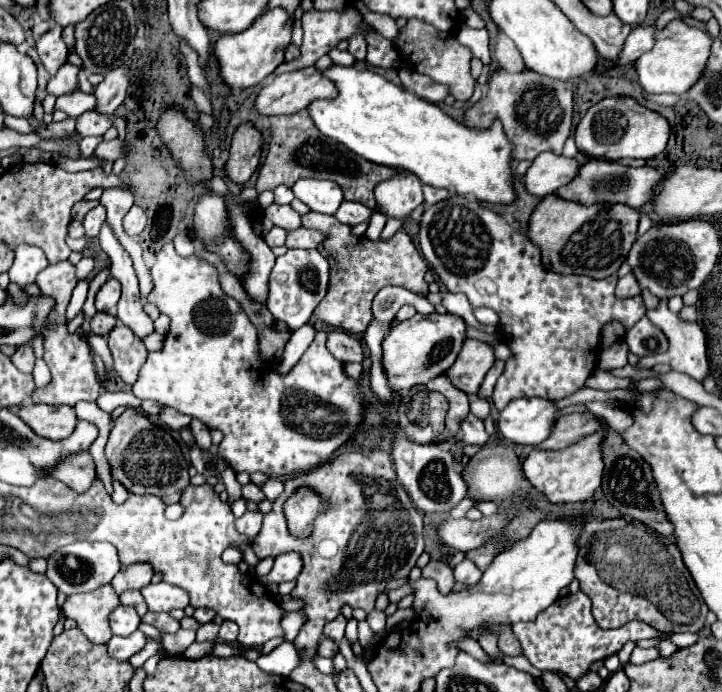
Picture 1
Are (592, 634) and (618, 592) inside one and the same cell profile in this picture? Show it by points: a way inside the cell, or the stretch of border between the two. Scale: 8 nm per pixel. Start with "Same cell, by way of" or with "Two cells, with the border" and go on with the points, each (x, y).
Two cells, with the border (581, 590), (587, 593), (591, 599), (592, 615), (602, 629), (614, 630), (630, 621), (640, 620), (655, 627), (658, 631), (665, 632), (666, 635)

